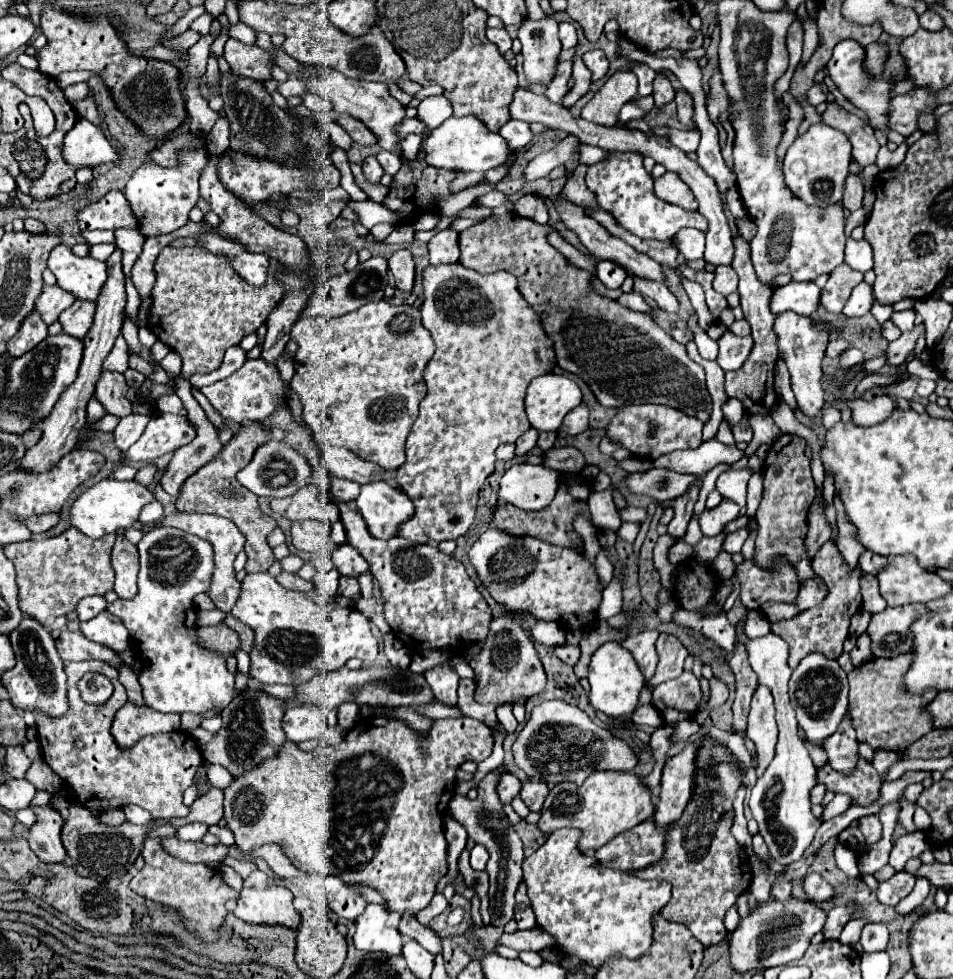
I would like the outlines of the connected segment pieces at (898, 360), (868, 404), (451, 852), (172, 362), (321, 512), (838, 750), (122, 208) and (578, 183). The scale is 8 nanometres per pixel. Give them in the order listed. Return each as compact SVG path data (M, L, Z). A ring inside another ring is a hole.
M916 326L912 332L904 332L898 340L890 342L886 348L886 364L888 366L900 366L906 356L914 350L914 344L922 332L922 326Z
M882 394L878 398L872 398L872 400L841 400L837 399L830 403L830 407L838 408L840 405L847 405L852 410L852 422L860 424L860 426L874 426L878 422L882 422L884 418L888 418L894 410L894 402Z
M452 818L446 820L444 834L446 834L446 840L448 840L448 874L438 882L435 893L442 892L448 882L452 882L456 874L460 874L458 858L460 858L460 852L466 848L466 842L468 842L466 828Z
M174 350L162 360L162 364L166 366L166 372L168 372L168 376L170 378L174 378L174 374L178 374L180 372L180 368L182 368L182 360L180 360L180 354L176 354Z
M308 484L304 490L298 490L296 496L288 496L282 500L272 500L270 508L292 522L302 520L320 520L320 522L336 522L340 518L336 504L322 504L318 498L316 486Z
M848 716L840 724L840 730L828 738L828 746L824 746L830 758L830 766L834 770L840 770L842 774L852 774L858 764L858 742L856 732L852 730L852 724L848 722Z
M110 190L102 200L82 208L78 212L80 230L116 230L116 228L136 228L136 218L128 206L122 192Z
M580 164L576 170L574 170L574 176L566 182L564 186L564 198L576 206L582 206L582 208L592 208L596 206L596 196L586 188L586 182L584 182L584 174L586 174L588 166Z

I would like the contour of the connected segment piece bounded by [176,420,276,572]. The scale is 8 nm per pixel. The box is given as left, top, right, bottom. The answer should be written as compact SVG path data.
M254 420L248 424L242 424L240 430L232 436L232 440L228 444L224 444L224 450L212 458L206 466L202 466L198 472L194 472L180 488L180 496L176 500L176 508L184 510L184 512L206 512L206 514L218 514L222 518L232 520L238 530L246 536L246 554L248 554L248 562L246 562L246 570L248 572L264 572L272 566L274 562L274 554L272 548L266 544L266 534L270 534L276 528L274 518L262 514L258 510L258 496L252 494L250 490L246 490L236 474L252 460L252 454L256 452L256 448L264 442L268 442L272 438L270 430Z

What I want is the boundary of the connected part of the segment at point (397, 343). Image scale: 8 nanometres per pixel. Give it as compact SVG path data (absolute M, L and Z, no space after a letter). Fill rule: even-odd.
M384 300L380 302L370 302L366 306L362 306L356 312L344 314L340 318L298 318L298 322L292 328L292 340L296 340L298 344L298 352L294 356L294 378L292 378L292 390L300 396L302 400L302 420L314 430L316 442L324 444L324 446L342 446L352 450L354 454L360 454L360 458L364 460L372 460L378 466L384 466L386 470L398 470L404 464L404 442L410 434L410 428L416 420L416 412L418 412L418 404L420 400L426 396L426 384L422 380L422 370L426 368L428 360L434 354L434 340L430 336L430 332L422 326L420 322L420 310L416 306L392 306Z

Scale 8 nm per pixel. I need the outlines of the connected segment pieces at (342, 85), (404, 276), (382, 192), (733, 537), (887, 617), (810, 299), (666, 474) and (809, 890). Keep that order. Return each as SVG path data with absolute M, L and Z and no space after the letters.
M330 70L326 76L304 78L304 82L308 84L310 92L328 98L334 104L334 110L336 112L346 112L346 114L358 118L360 122L364 122L372 130L372 134L376 134L380 148L384 148L388 152L396 152L394 126L404 118L404 106L396 98L392 98L388 94L388 86L386 84L346 78L344 74L340 74L336 70Z
M408 250L394 252L392 258L388 260L388 266L390 266L390 270L392 270L394 278L396 278L396 288L404 290L404 292L412 292L414 278L416 278L412 254Z
M356 163L350 164L351 171L355 177L355 181L358 186L360 186L365 193L370 197L374 202L382 203L382 200L388 194L388 187L383 186L382 184L370 184L366 181L362 173L361 165Z
M742 528L742 530L738 530L738 532L732 532L732 534L726 536L722 548L724 548L728 554L736 554L736 552L740 552L742 542L744 542L746 538L748 538L748 528Z
M906 604L898 608L886 608L878 614L872 614L872 620L866 628L866 634L872 640L872 654L874 658L892 658L902 652L910 652L912 646L912 634L908 634L908 626L918 618L918 614L924 614L924 604Z
M788 282L772 294L772 314L796 312L798 316L812 316L820 304L820 288L814 282Z
M654 468L644 474L640 472L630 474L626 480L626 488L636 494L648 494L654 500L664 502L664 500L674 500L682 496L694 482L696 482L694 476Z
M814 872L806 874L804 890L814 902L824 902L824 900L834 898L834 886L828 884L820 874L814 874Z

